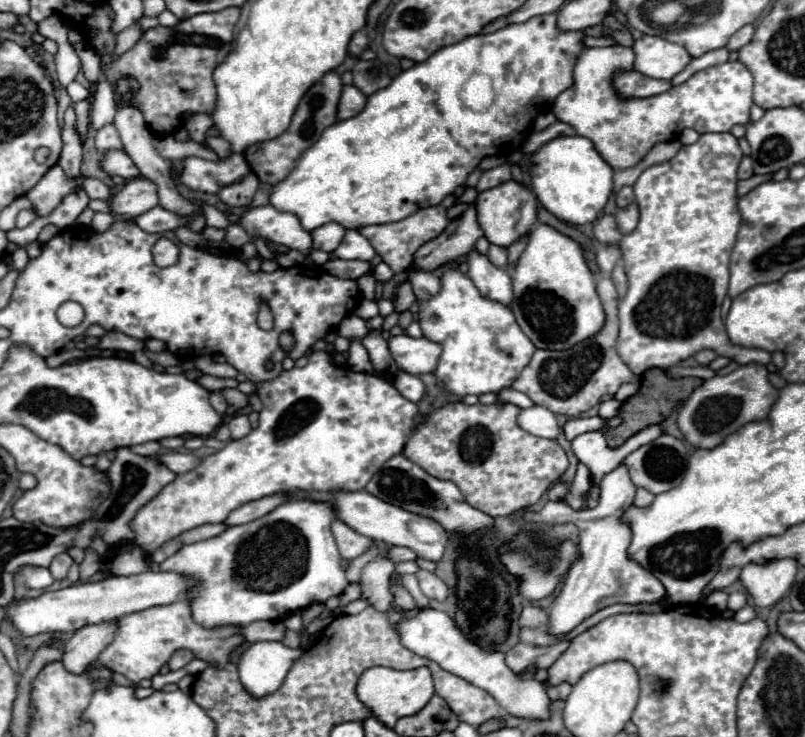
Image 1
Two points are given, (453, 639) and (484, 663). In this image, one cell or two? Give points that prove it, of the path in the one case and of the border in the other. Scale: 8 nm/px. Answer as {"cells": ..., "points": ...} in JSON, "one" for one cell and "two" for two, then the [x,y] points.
{"cells":"one","points":[[469,652]]}

